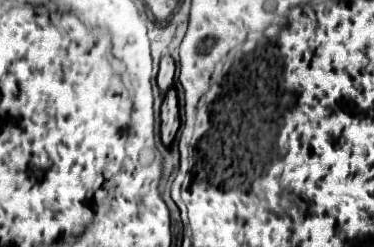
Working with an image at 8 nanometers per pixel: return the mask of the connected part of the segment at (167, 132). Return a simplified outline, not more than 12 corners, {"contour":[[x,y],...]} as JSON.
{"contour":[[169,89],[161,105],[161,141],[171,147],[179,129],[177,93]]}

